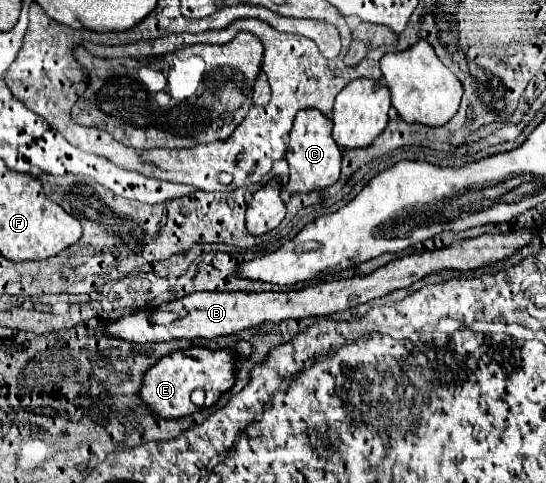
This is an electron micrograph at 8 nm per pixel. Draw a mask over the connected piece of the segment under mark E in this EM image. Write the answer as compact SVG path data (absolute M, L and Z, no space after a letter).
M190 347L174 351L162 357L154 367L150 367L138 391L140 401L150 409L154 417L160 419L178 419L192 415L198 407L192 403L190 395L194 389L204 389L206 407L214 405L218 397L228 391L234 383L234 367L232 367L232 351L210 351L206 347Z

